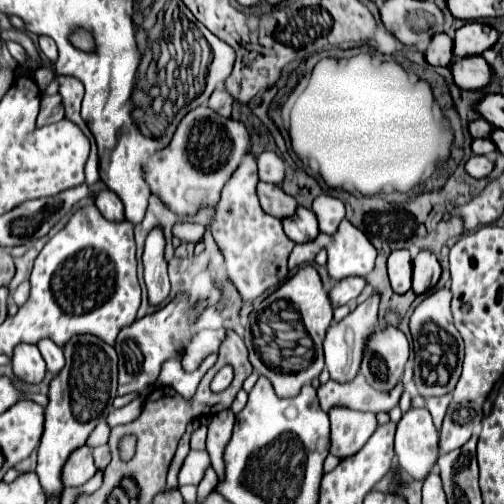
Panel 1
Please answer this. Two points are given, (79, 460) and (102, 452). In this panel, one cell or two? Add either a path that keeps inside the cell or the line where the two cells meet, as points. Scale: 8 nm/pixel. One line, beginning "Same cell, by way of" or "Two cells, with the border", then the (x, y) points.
Two cells, with the border (93, 450), (94, 463), (97, 465), (97, 468), (99, 468), (99, 472)

